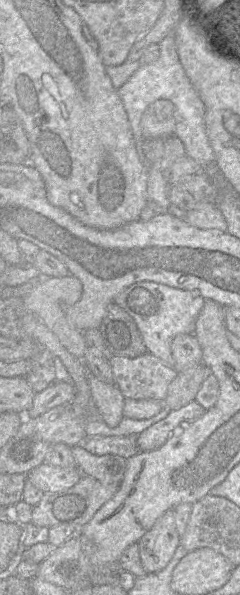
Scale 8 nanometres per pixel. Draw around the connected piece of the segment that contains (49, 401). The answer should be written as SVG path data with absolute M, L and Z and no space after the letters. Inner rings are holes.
M54 382L35 394L32 407L26 412L25 418L34 419L52 408L72 403L75 395L76 389L72 382Z

